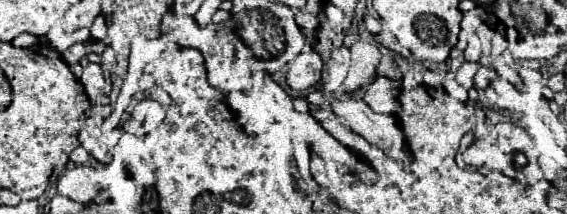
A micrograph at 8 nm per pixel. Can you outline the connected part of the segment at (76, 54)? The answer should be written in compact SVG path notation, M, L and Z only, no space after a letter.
M82 43L82 45L74 45L74 47L70 47L70 49L66 49L64 53L62 53L62 59L68 63L68 65L76 65L86 53L90 53L90 51L96 51L98 53L98 47L90 47L88 43Z

